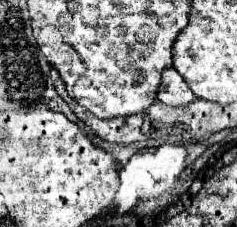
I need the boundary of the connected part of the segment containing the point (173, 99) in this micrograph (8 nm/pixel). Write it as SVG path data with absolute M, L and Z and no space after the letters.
M165 67L161 73L161 85L157 91L157 99L165 105L179 107L179 105L191 103L195 99L195 95L191 93L191 89L187 89L187 83L183 81L183 77L179 77L175 73L175 69Z

